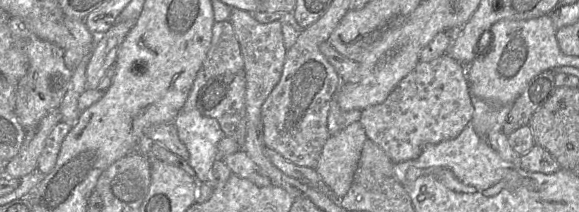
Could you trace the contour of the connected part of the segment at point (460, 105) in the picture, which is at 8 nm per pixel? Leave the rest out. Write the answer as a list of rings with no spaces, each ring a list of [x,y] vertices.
[[[444,54],[429,62],[419,61],[384,102],[361,110],[359,122],[367,138],[396,164],[416,159],[426,145],[456,138],[471,124],[473,113],[466,68]]]

